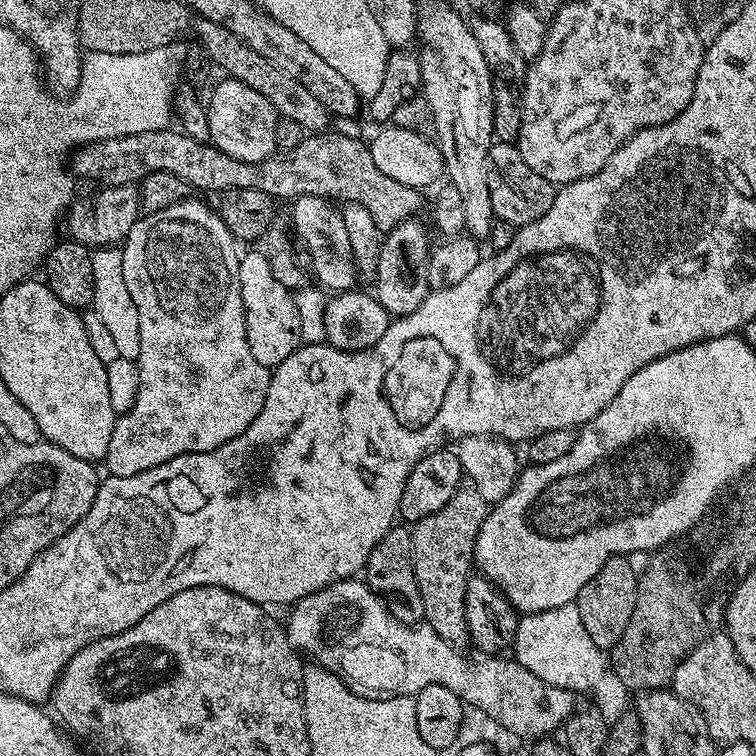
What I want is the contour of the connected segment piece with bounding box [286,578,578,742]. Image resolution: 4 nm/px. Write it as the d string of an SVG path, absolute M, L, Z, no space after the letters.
M363 579L334 582L291 605L289 612L292 613L288 616L288 624L286 620L286 631L292 647L307 657L313 665L334 673L354 694L367 700L391 700L394 696L415 697L416 693L426 690L426 686L446 686L446 690L454 690L454 694L458 694L458 698L469 709L477 708L478 711L485 712L510 735L528 740L524 742L551 737L555 733L552 731L555 728L556 731L563 729L569 716L577 711L577 697L573 693L558 686L550 686L540 678L534 678L534 674L516 663L515 659L480 658L475 664L463 656L465 653L461 649L438 638L438 634L434 634L429 624L403 624L388 612L383 600Z

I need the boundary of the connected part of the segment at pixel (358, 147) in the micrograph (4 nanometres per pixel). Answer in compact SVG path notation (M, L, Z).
M169 126L146 134L95 140L72 153L70 168L79 179L80 176L84 180L104 179L103 183L108 186L136 184L155 172L169 172L182 178L189 189L201 188L213 194L231 188L250 188L262 190L280 202L298 196L322 196L332 202L363 206L382 230L394 228L398 222L411 220L419 213L416 211L420 208L421 193L410 186L402 186L402 182L394 182L394 178L386 178L374 164L365 141L331 132L305 135L298 146L285 152L277 150L262 162L238 162L238 158L222 154L211 142L198 141L183 130Z

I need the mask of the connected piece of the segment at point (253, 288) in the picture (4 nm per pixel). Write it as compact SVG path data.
M245 251L240 257L238 282L242 290L242 306L246 314L246 338L250 342L250 354L262 362L269 370L276 368L302 341L302 322L298 322L298 306L293 289L282 286L274 273L270 271L270 262L266 262L263 251Z

